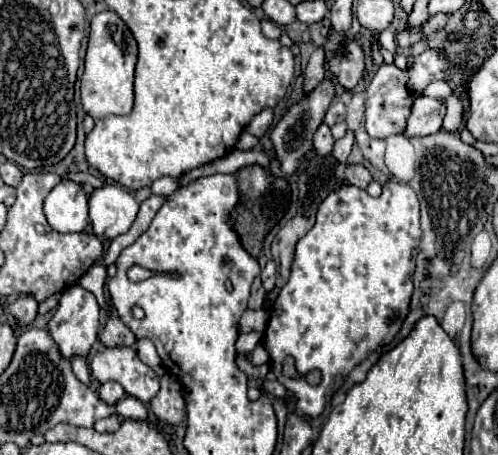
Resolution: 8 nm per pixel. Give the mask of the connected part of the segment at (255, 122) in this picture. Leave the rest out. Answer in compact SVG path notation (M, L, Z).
M264 109L262 113L258 113L258 115L248 123L246 131L252 135L256 135L256 137L264 137L264 133L266 133L268 127L270 127L270 123L272 123L272 109Z

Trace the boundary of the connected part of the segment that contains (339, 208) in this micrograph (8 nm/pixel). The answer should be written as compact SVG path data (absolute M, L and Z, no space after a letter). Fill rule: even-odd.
M390 181L384 185L380 197L370 197L366 191L350 185L328 195L324 203L320 203L314 227L296 243L292 275L268 309L270 321L260 343L270 355L270 367L278 383L290 391L288 397L282 399L288 409L304 417L318 417L330 397L342 387L348 373L364 363L378 347L392 343L408 315L420 235L420 203L408 183ZM286 355L294 357L300 379L282 375L282 361ZM312 369L320 369L322 373L322 383L316 387L308 385L304 379Z

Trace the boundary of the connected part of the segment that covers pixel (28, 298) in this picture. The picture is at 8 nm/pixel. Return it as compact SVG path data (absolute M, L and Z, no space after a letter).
M20 295L8 309L16 317L16 325L18 327L26 327L26 325L30 325L36 319L38 303L34 301L32 295Z

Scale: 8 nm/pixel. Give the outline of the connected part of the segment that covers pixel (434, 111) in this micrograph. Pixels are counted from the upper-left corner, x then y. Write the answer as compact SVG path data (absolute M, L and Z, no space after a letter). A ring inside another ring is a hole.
M418 97L412 105L412 113L406 125L406 137L424 137L432 135L442 127L442 119L446 113L446 105L432 97Z

